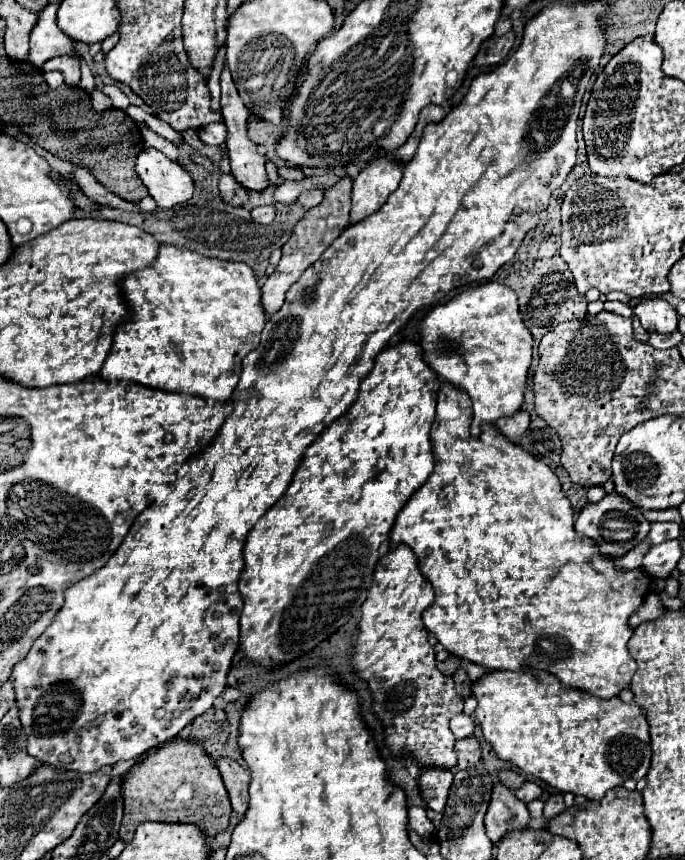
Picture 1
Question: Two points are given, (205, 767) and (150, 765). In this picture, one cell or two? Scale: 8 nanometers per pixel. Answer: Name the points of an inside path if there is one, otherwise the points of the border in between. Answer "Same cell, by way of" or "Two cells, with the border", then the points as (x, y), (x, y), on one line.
Same cell, by way of (193, 763)

